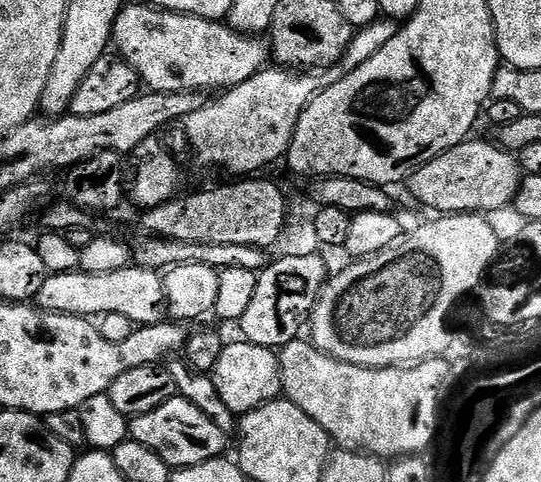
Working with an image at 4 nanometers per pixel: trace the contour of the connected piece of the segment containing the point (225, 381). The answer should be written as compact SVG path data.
M245 339L237 340L231 345L230 342L223 344L212 376L216 392L228 406L228 411L241 415L251 413L256 407L267 405L269 401L277 401L283 396L282 372L275 350L260 347Z

